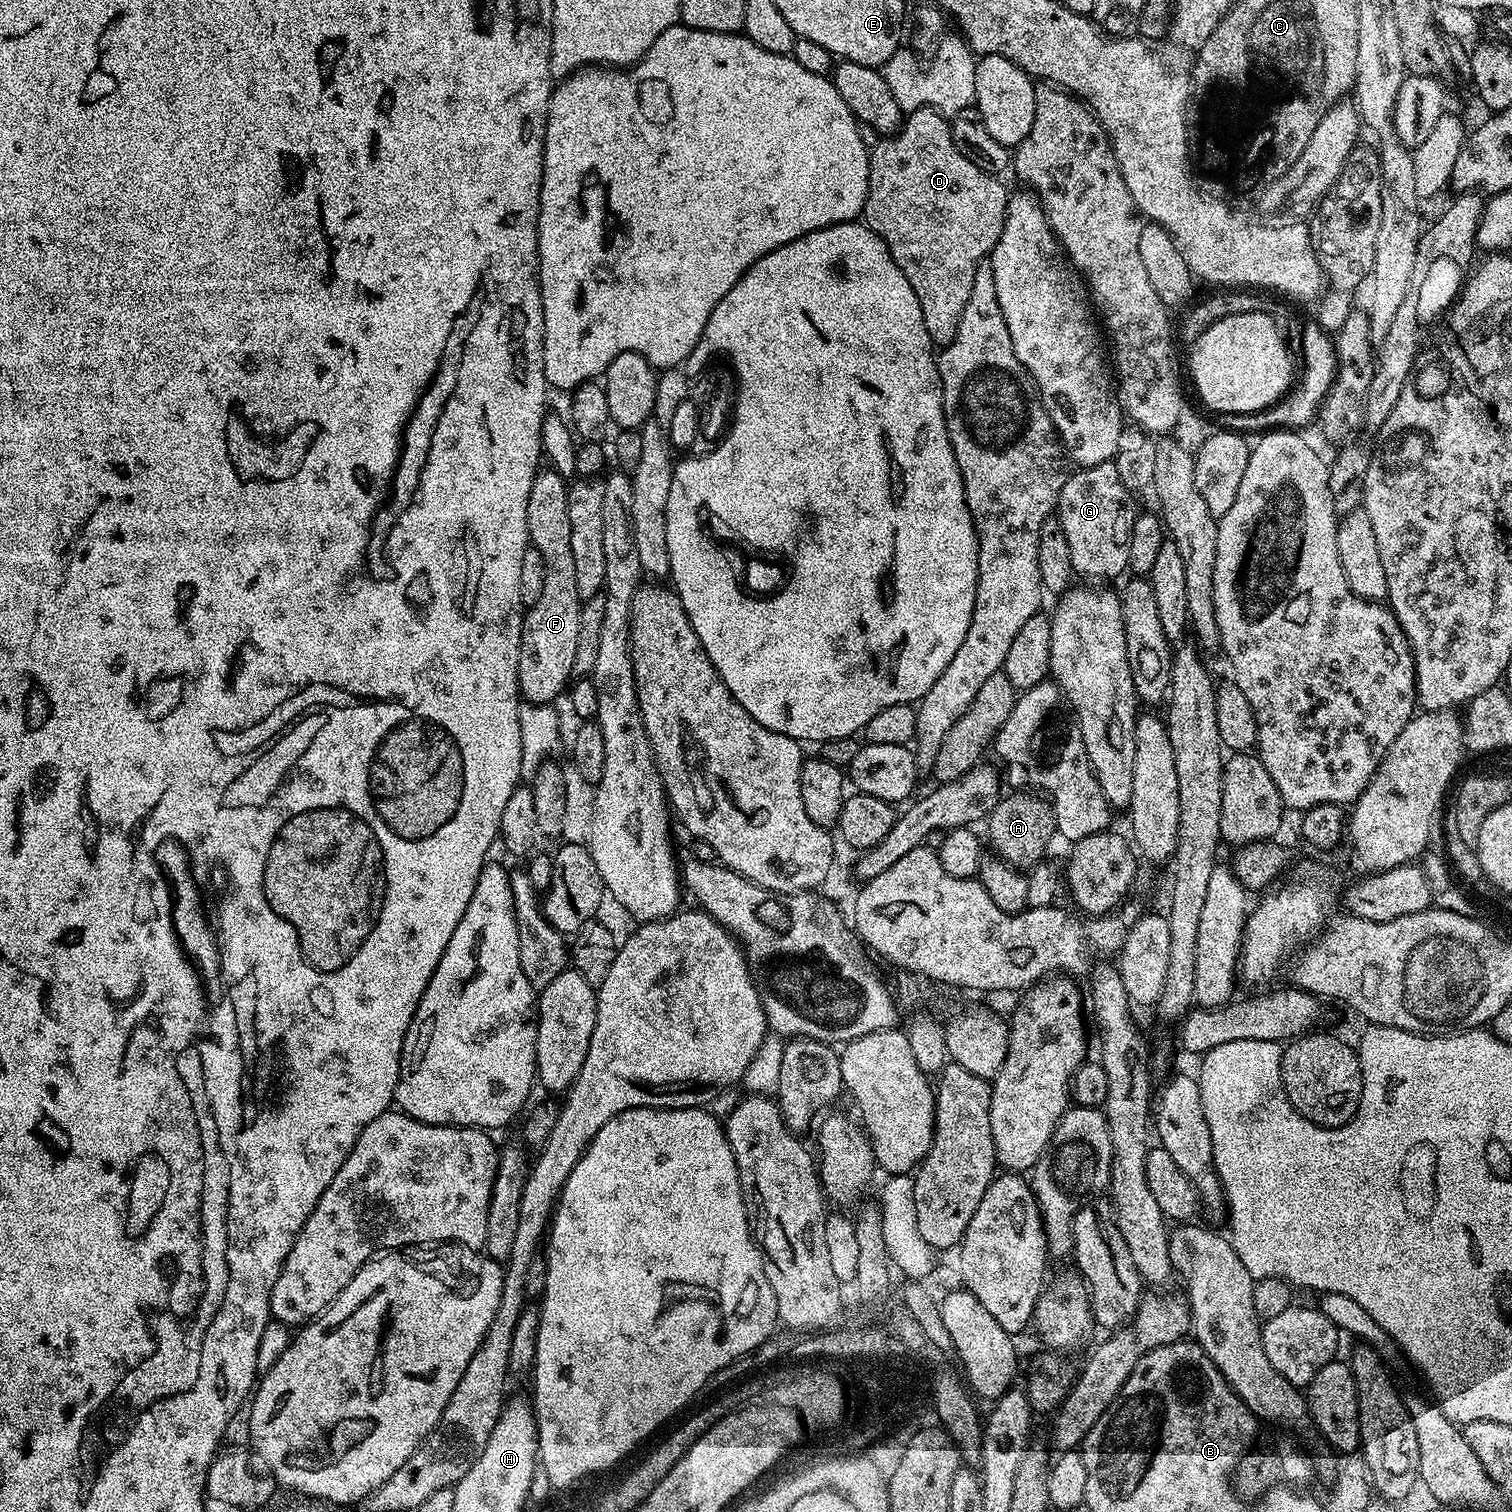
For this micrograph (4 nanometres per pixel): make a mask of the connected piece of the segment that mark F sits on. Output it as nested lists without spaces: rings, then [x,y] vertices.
[[[551,466],[537,471],[530,486],[530,502],[526,502],[528,538],[531,547],[542,554],[546,562],[546,582],[542,582],[542,594],[524,613],[522,638],[519,642],[518,676],[521,697],[532,704],[549,704],[567,689],[568,678],[573,675],[574,654],[577,653],[578,618],[582,601],[577,589],[577,576],[574,574],[573,551],[570,550],[570,521],[567,506],[569,485]]]

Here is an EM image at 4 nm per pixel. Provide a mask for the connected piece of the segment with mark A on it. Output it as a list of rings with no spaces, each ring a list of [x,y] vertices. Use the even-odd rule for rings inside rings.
[[[1012,790],[1012,793],[1001,795],[996,801],[994,810],[986,817],[986,825],[988,824],[988,836],[986,832],[986,840],[992,843],[992,848],[997,857],[1005,860],[1017,870],[1031,870],[1041,861],[1045,859],[1044,851],[1048,848],[1052,836],[1056,832],[1056,815],[1052,813],[1051,803],[1043,795],[1037,794],[1035,791],[1020,792],[1024,790]]]

